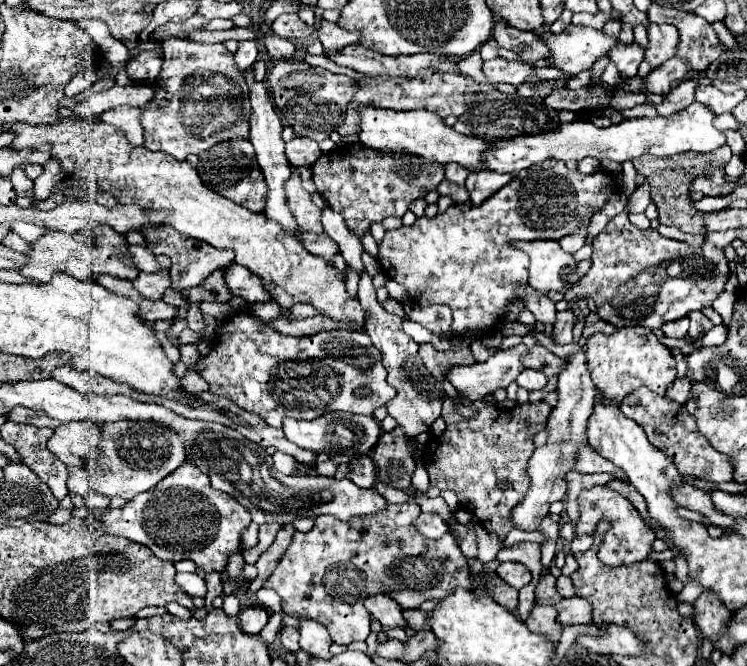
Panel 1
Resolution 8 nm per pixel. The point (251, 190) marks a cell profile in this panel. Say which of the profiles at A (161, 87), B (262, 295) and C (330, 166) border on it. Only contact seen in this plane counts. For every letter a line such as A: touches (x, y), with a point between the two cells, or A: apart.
A: touches (223, 142)
B: apart
C: apart

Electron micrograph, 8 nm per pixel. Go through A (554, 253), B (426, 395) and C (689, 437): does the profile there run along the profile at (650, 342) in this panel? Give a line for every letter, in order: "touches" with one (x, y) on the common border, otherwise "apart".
A: apart
B: apart
C: touches (640, 387)

